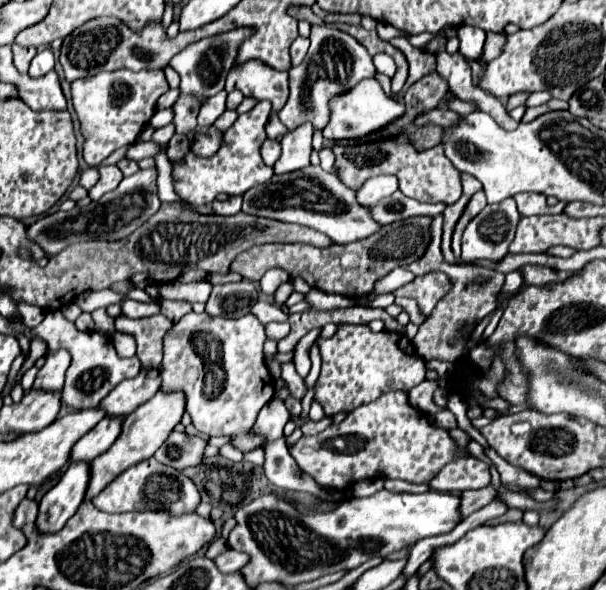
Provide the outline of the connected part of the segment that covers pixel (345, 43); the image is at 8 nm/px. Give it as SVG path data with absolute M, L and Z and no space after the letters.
M314 24L310 42L310 70L304 72L304 80L290 80L290 98L286 106L278 112L278 118L288 130L294 130L302 122L312 122L314 128L324 128L330 114L330 96L334 96L334 92L344 92L346 88L352 88L362 78L372 78L376 72L372 56L366 52L366 48L338 28Z

